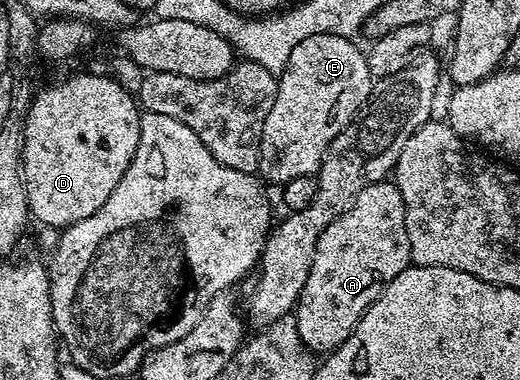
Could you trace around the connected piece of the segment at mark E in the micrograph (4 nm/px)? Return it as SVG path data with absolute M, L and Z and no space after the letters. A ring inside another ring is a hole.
M317 34L306 38L293 50L286 68L278 76L276 102L272 102L268 118L264 118L258 159L258 172L263 181L271 180L275 186L281 186L292 182L292 178L314 176L336 134L340 134L357 117L362 105L370 97L372 77L366 52L358 49L354 42L348 36Z

